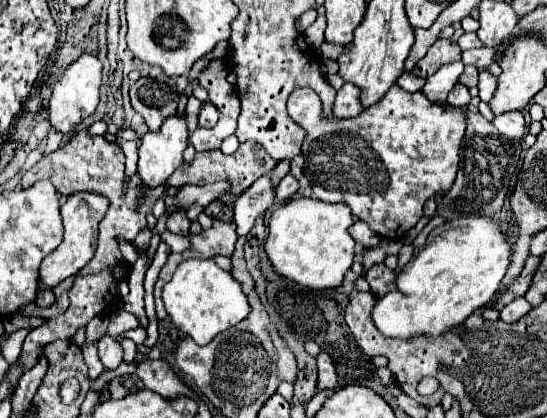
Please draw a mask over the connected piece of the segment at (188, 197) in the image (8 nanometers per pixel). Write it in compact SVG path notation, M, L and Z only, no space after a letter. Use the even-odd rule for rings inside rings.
M219 182L219 184L205 184L205 186L183 186L179 190L179 194L167 198L167 206L179 206L179 210L187 210L191 208L193 204L199 204L199 206L209 206L213 200L217 200L221 196L221 192L227 192L229 190L229 184L225 182Z

